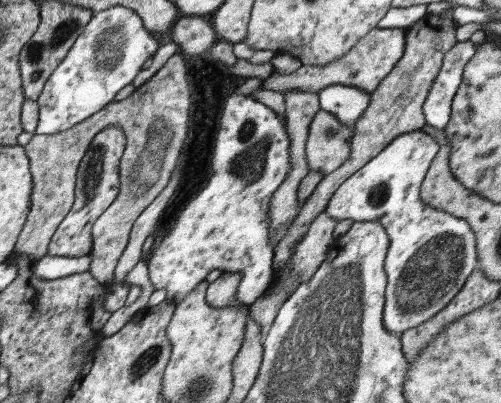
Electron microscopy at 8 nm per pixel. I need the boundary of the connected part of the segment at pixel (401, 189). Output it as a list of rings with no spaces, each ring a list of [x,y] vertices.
[[[421,129],[397,136],[368,164],[347,178],[326,205],[325,213],[330,218],[339,221],[376,221],[386,230],[390,246],[384,264],[387,288],[383,323],[386,330],[397,336],[428,321],[443,310],[464,287],[470,274],[478,268],[477,244],[469,222],[430,207],[420,199],[421,184],[439,148],[439,142]]]

